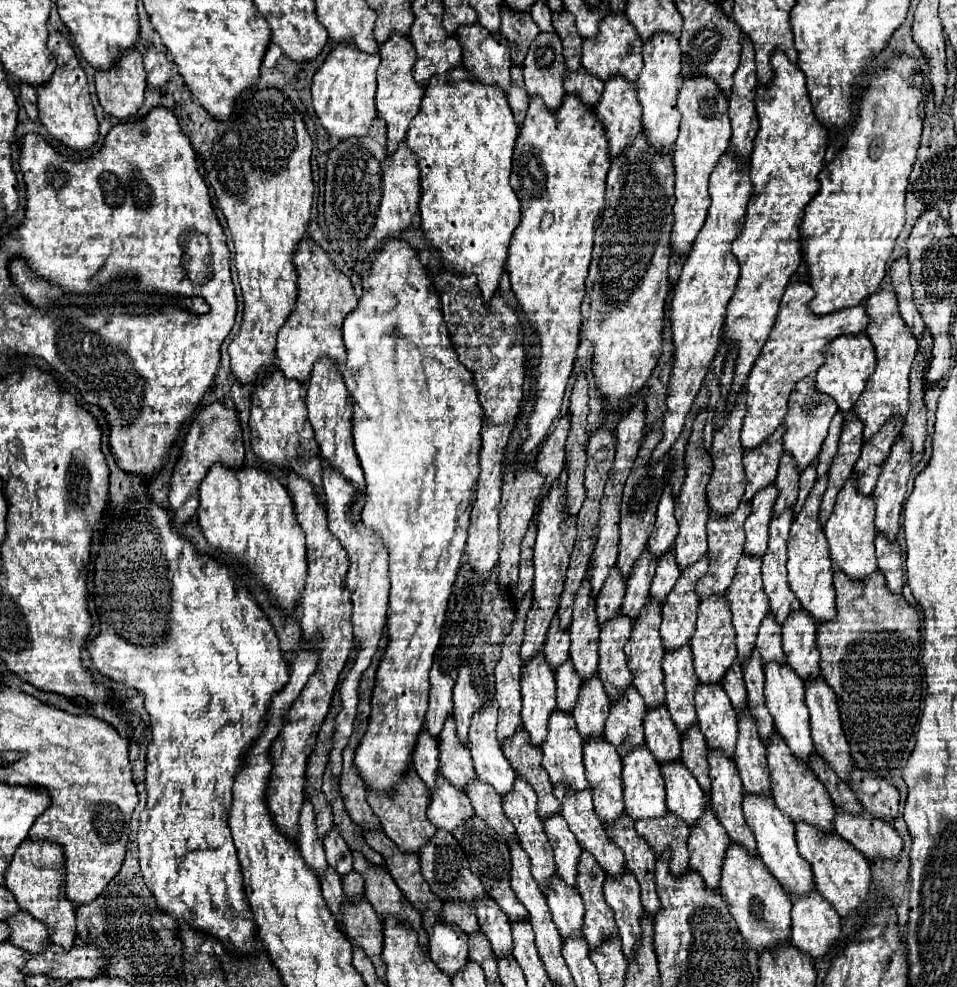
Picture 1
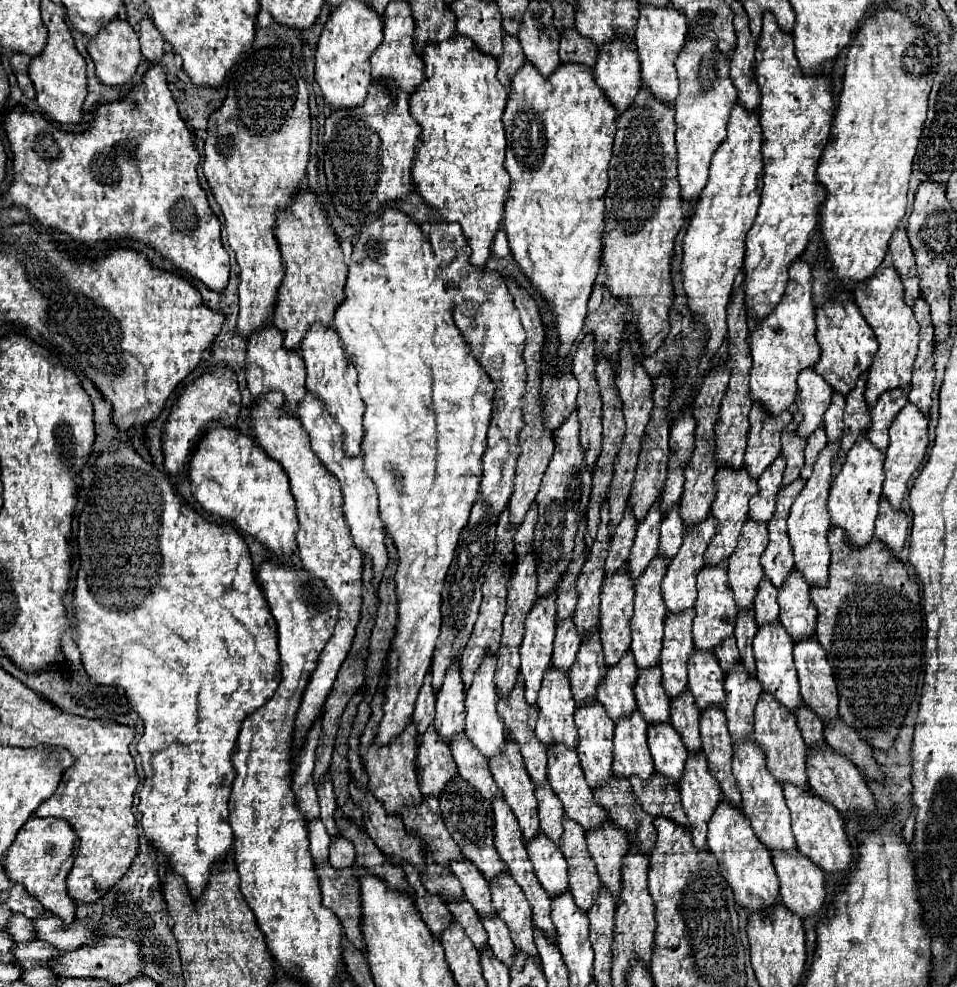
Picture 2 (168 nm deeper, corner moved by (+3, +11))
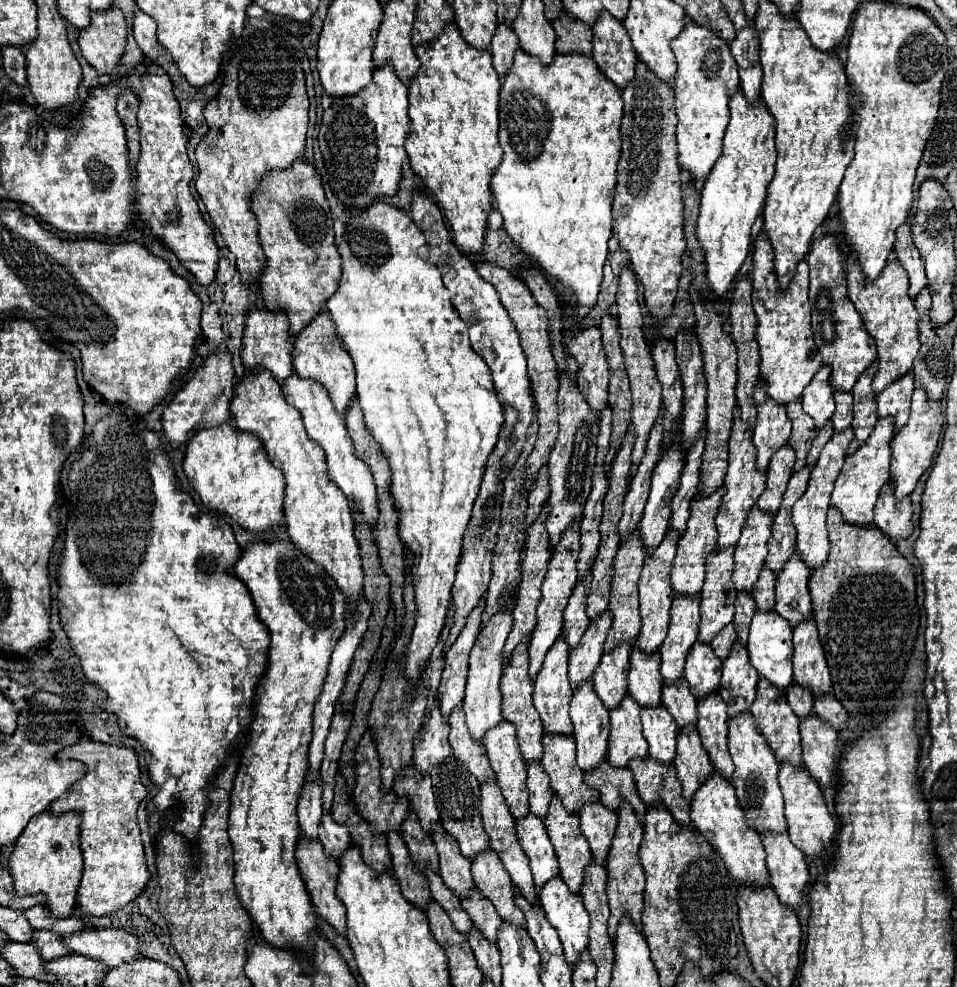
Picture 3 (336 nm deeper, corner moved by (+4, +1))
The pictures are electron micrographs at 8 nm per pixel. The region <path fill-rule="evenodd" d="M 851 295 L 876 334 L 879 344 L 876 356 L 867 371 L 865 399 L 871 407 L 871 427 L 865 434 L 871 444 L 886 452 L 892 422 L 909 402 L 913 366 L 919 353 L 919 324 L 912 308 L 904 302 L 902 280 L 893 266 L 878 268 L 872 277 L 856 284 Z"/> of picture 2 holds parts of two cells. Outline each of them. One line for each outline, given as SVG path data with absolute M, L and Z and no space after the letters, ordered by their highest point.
M893 266L878 268L872 277L856 284L851 295L879 344L867 371L865 399L872 408L885 391L911 384L915 358L919 353L919 324L912 308L904 302L902 280Z
M911 384L885 391L876 401L876 405L871 408L871 427L865 434L867 440L870 440L871 444L877 445L880 451L887 451L889 429L899 411L909 402L910 390Z

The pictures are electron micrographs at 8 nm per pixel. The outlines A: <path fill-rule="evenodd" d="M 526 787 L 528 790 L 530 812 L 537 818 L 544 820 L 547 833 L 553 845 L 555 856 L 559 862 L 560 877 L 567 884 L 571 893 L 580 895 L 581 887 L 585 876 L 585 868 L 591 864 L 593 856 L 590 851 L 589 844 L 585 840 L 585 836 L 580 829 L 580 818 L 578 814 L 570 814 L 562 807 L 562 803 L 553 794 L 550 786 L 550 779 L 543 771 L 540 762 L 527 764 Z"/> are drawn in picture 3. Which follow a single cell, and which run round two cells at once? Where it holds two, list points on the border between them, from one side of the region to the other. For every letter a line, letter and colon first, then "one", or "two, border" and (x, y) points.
A: two, border (553, 794), (548, 804), (545, 820)

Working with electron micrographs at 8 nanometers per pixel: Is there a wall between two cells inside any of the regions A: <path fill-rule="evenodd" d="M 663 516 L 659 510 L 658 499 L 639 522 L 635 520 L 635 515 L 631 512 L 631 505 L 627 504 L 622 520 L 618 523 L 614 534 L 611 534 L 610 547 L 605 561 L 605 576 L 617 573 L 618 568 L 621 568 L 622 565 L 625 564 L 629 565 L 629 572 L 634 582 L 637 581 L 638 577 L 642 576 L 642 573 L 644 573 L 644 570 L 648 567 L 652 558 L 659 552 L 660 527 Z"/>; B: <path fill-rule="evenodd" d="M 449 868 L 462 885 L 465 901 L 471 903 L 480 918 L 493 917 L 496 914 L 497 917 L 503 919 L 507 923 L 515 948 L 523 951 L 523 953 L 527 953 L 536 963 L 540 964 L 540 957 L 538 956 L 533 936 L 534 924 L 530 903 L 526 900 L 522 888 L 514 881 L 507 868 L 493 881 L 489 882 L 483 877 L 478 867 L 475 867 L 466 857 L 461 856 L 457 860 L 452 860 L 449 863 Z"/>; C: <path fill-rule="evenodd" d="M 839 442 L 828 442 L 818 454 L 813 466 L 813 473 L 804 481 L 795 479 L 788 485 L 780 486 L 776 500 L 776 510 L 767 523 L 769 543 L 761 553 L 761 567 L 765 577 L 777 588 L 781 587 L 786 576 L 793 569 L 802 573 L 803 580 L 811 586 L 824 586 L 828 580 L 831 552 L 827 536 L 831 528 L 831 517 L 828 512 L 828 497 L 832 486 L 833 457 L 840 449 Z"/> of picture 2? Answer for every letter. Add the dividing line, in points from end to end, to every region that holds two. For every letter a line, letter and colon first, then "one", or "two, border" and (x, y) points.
A: two, border (637, 522), (633, 543), (627, 563)
B: two, border (489, 882), (488, 889), (495, 913)
C: two, border (805, 481), (791, 503), (786, 520), (786, 531), (795, 567)

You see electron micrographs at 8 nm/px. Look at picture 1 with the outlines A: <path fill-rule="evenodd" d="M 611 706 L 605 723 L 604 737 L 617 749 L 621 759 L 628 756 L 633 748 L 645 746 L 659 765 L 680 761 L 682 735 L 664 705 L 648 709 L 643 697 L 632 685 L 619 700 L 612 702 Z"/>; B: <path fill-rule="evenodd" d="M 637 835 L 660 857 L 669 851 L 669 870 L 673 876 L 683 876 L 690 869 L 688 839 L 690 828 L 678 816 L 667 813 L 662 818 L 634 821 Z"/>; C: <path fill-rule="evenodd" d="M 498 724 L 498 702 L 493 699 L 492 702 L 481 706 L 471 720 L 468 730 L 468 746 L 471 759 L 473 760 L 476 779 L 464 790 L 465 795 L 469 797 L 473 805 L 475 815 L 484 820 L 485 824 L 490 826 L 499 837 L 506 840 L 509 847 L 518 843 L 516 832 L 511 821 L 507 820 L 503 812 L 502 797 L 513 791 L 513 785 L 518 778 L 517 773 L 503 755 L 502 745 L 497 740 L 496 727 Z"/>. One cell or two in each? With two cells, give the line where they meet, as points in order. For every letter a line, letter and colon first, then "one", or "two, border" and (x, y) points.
A: two, border (647, 708), (642, 719), (645, 745)
B: one
C: two, border (476, 779), (487, 783), (501, 797)

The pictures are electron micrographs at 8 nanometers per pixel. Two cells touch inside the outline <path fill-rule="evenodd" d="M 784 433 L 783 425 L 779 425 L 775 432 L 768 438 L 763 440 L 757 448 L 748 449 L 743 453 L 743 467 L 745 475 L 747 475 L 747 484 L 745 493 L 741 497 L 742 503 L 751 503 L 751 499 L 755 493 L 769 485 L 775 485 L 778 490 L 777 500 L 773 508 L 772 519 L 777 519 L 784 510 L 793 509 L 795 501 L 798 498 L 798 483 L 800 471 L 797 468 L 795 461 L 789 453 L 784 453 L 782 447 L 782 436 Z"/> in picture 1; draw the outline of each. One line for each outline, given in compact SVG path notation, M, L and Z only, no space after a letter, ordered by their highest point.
M779 425L775 432L763 440L757 448L744 451L742 464L747 475L747 484L745 493L741 497L742 503L751 503L755 493L769 485L774 485L780 458L784 453L783 433L783 425Z
M783 453L777 469L774 485L777 487L778 495L773 508L772 519L777 519L784 510L793 509L798 498L798 483L800 471L789 453Z

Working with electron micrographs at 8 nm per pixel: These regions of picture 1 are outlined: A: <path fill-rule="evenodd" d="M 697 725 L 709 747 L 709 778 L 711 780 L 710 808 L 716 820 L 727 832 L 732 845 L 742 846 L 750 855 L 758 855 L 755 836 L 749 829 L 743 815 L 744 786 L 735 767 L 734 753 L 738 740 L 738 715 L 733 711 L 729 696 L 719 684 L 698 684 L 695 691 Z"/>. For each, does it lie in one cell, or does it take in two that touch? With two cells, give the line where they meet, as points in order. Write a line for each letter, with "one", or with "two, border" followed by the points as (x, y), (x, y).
A: two, border (710, 750), (719, 749), (733, 760)

